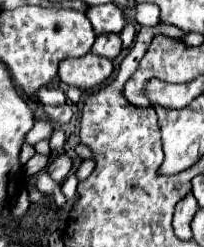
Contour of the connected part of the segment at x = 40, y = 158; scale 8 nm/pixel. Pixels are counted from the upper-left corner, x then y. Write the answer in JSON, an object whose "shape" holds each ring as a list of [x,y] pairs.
{"shape":[[[35,153],[29,161],[27,161],[27,165],[23,166],[24,173],[39,173],[43,167],[45,167],[45,163],[48,162],[48,156],[41,155],[39,153]]]}

